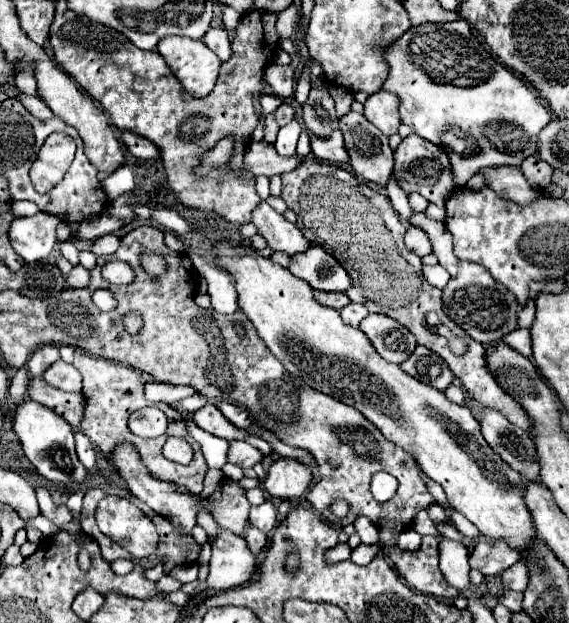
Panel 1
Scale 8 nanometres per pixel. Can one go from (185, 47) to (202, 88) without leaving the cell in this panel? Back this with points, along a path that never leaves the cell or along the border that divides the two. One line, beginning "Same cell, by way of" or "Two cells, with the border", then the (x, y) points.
Same cell, by way of (201, 55)

